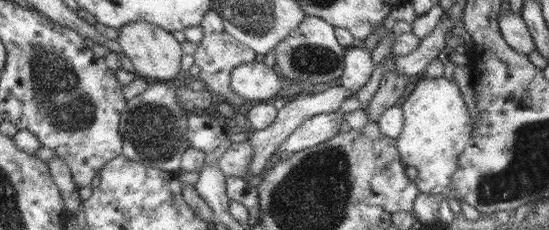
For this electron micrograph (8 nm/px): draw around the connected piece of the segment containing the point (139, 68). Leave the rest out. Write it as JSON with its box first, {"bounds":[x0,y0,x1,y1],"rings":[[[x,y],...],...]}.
{"bounds":[117,21,182,81],"rings":[[[136,21],[124,24],[123,28],[118,31],[117,42],[120,46],[120,50],[127,56],[132,63],[134,73],[136,77],[142,76],[142,78],[148,81],[170,81],[174,78],[176,74],[182,73],[180,70],[180,56],[182,56],[182,51],[180,51],[180,43],[178,43],[172,36],[170,32],[165,32],[162,28],[153,26],[148,22]]]}

